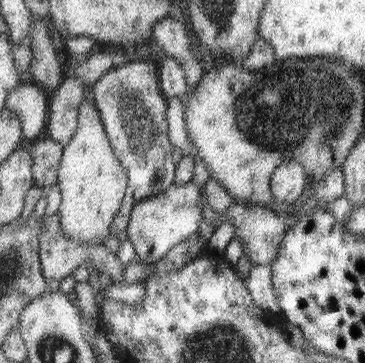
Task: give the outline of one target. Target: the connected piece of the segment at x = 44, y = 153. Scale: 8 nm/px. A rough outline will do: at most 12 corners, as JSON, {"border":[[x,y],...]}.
{"border":[[33,141],[37,187],[59,183],[61,143]]}

